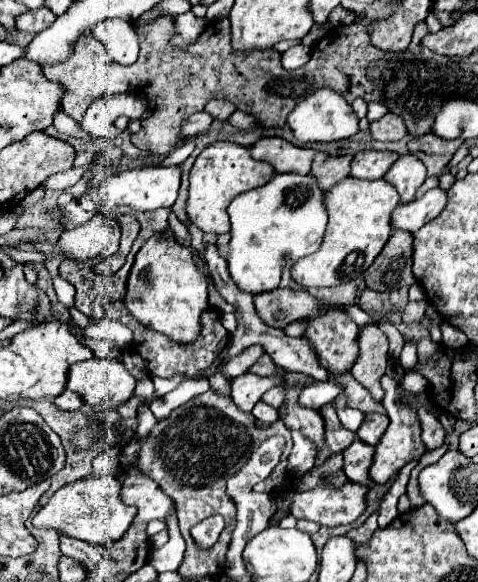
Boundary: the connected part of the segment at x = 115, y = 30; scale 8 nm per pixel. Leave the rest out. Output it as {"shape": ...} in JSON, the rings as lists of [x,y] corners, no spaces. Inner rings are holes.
{"shape":[[[110,18],[92,28],[92,34],[106,46],[108,54],[118,64],[134,64],[138,58],[138,40],[130,22]]]}

